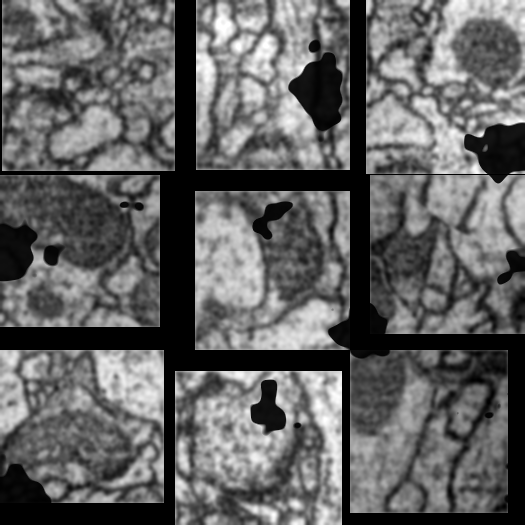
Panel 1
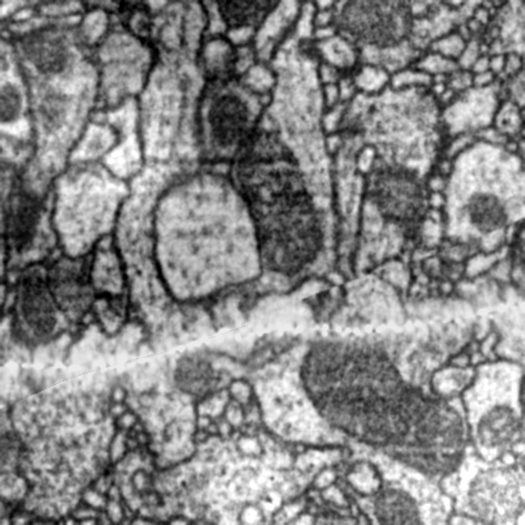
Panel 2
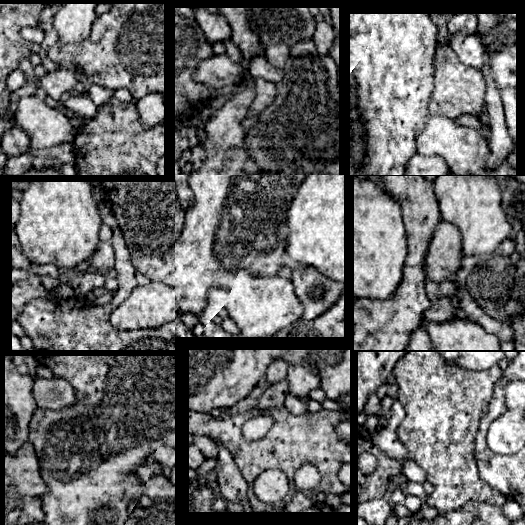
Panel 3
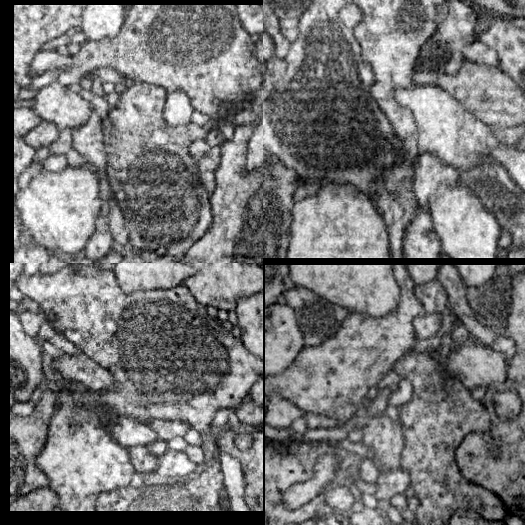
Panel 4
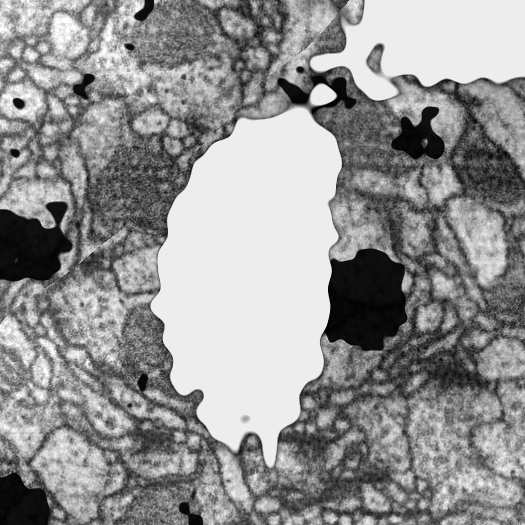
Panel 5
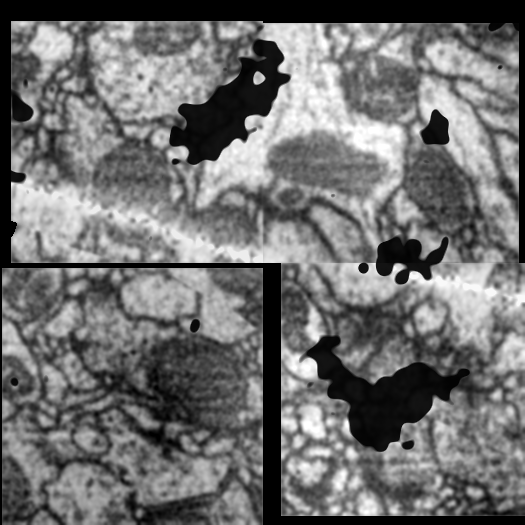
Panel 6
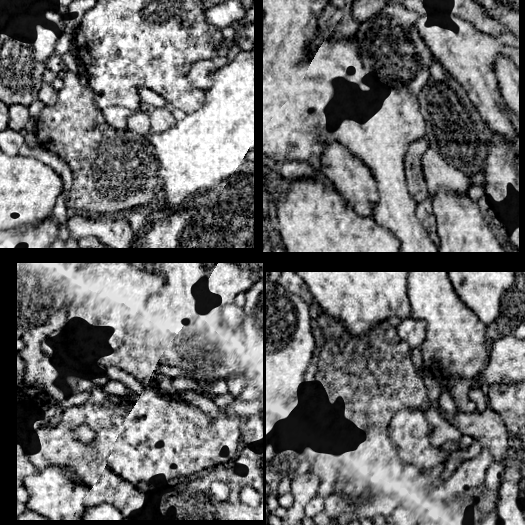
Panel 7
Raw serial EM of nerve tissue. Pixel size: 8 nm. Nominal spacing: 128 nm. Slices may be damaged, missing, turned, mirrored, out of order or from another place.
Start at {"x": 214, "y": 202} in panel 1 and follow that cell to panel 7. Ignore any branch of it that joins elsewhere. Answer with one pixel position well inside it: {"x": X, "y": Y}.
{"x": 361, "y": 278}

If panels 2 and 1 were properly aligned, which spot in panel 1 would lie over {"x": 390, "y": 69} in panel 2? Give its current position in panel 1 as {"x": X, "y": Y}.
{"x": 27, "y": 77}

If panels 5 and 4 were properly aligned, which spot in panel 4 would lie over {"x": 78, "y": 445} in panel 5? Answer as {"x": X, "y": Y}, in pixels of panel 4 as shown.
{"x": 77, "y": 441}

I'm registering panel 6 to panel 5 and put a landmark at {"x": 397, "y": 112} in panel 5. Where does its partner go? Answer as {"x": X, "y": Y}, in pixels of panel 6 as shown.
{"x": 355, "y": 135}

